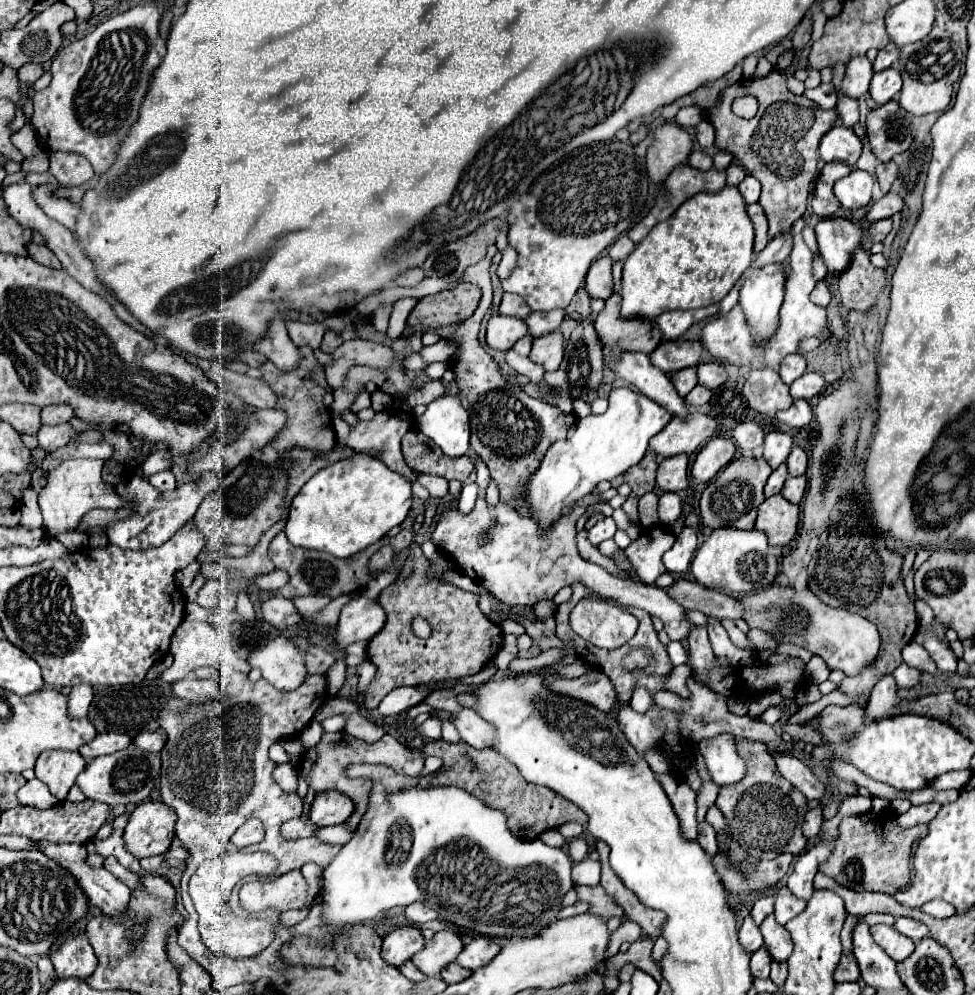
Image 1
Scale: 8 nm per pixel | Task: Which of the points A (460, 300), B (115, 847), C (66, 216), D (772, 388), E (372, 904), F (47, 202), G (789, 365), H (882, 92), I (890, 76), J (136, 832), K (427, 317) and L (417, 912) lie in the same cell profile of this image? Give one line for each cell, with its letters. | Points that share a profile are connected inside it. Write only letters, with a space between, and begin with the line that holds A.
A K
B
C F
D
E
G
H I
J
L

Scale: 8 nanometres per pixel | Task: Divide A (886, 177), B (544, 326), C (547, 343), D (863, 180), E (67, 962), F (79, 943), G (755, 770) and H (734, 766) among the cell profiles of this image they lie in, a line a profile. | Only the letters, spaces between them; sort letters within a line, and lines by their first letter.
A
B
C
D
E F
G
H

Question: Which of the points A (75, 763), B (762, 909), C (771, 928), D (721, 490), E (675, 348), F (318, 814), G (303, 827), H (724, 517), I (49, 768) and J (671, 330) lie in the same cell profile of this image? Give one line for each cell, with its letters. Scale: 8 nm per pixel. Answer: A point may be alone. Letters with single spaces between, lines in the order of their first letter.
A I
B
C
D H
E
F
G
J

